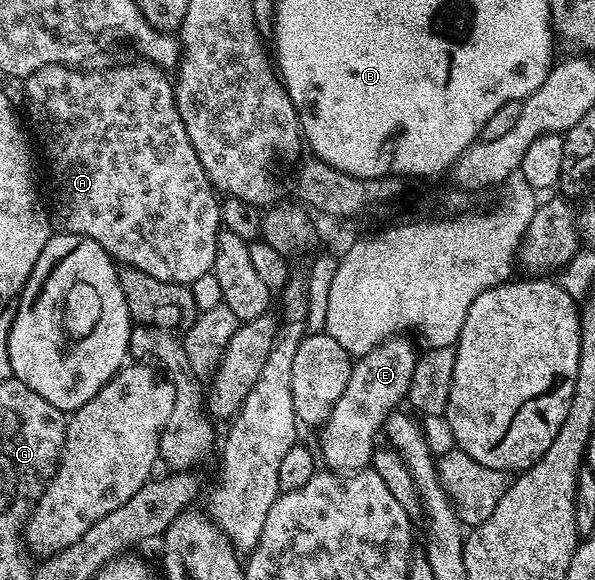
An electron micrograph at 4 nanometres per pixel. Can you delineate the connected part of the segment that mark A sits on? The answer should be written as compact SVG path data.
M138 57L135 63L118 63L115 67L102 67L99 71L82 71L86 69L79 69L77 66L63 65L61 63L47 63L38 68L36 71L29 72L28 78L25 80L26 83L26 115L30 118L30 123L34 126L34 135L38 138L38 143L42 146L42 151L46 154L46 159L50 162L50 175L54 178L54 203L58 206L58 219L56 215L56 223L58 223L63 232L67 235L87 235L92 241L96 241L106 252L110 255L111 259L114 260L115 264L125 265L127 268L139 271L145 275L151 275L156 277L160 281L168 281L169 283L185 283L187 285L194 285L197 279L202 279L211 274L214 269L214 262L216 261L216 249L218 248L218 233L220 228L223 226L222 221L222 210L220 206L219 196L216 194L216 188L211 183L210 178L206 175L204 165L200 165L200 157L196 157L196 149L192 149L192 141L188 141L188 133L184 129L184 121L180 117L178 112L178 100L174 98L174 83L172 82L165 70L160 67L157 63L151 62L150 60Z

